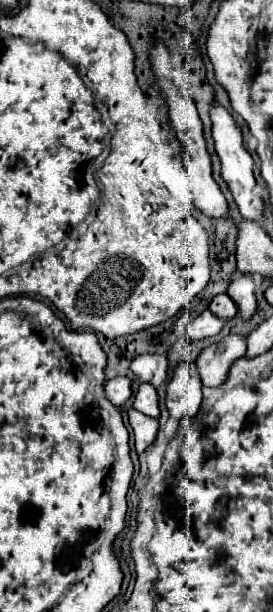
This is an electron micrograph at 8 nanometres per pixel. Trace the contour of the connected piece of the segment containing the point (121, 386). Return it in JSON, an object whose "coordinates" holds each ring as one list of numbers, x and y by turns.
{"coordinates":[[117,376,107,380,105,384,105,396,113,406,121,406,129,400,131,396,131,380,125,376]]}

